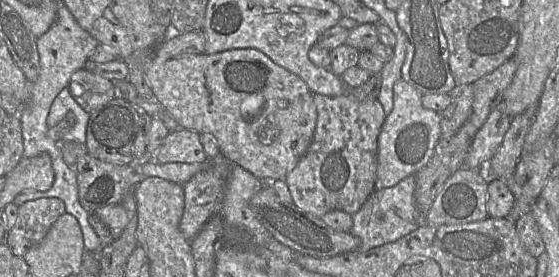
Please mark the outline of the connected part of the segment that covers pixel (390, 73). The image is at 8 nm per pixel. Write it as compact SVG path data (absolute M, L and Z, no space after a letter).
M396 25L397 32L396 45L394 47L393 58L384 64L381 71L382 82L377 99L381 103L385 115L391 113L393 101L391 101L391 91L396 81L402 78L402 66L406 55L406 36L400 26Z

